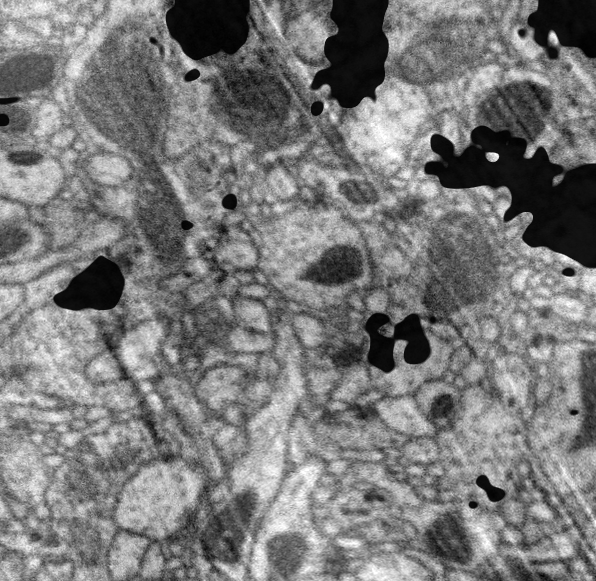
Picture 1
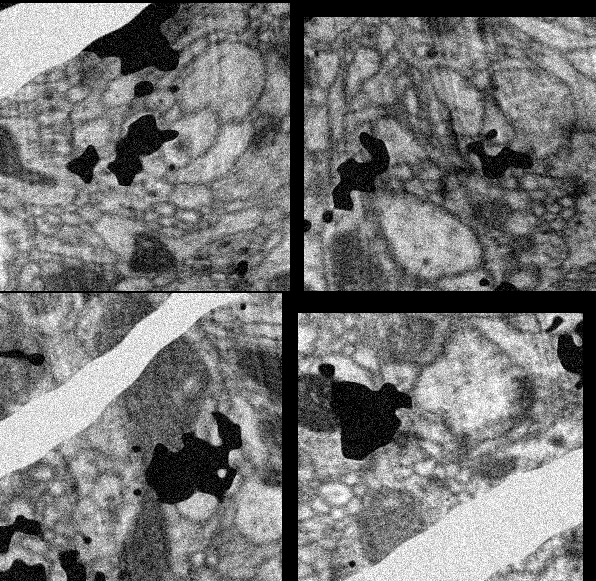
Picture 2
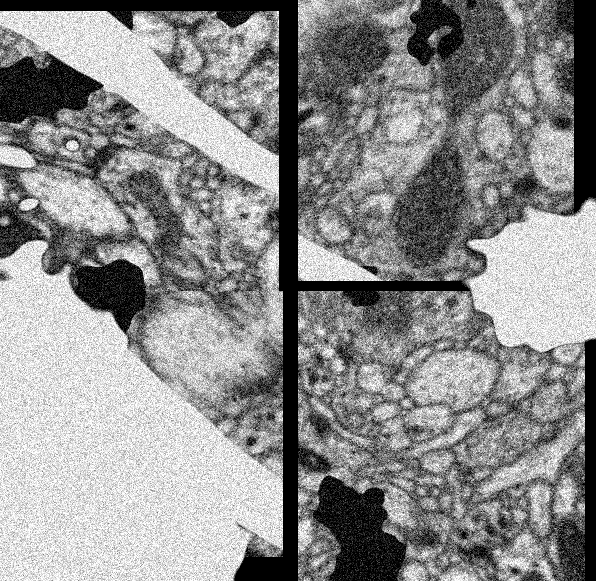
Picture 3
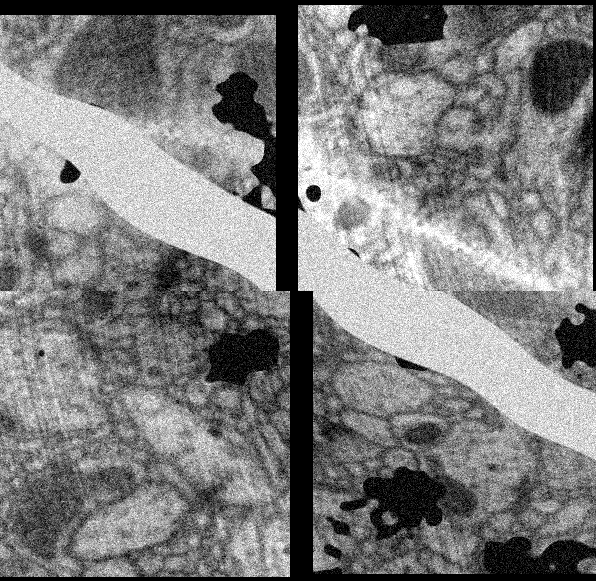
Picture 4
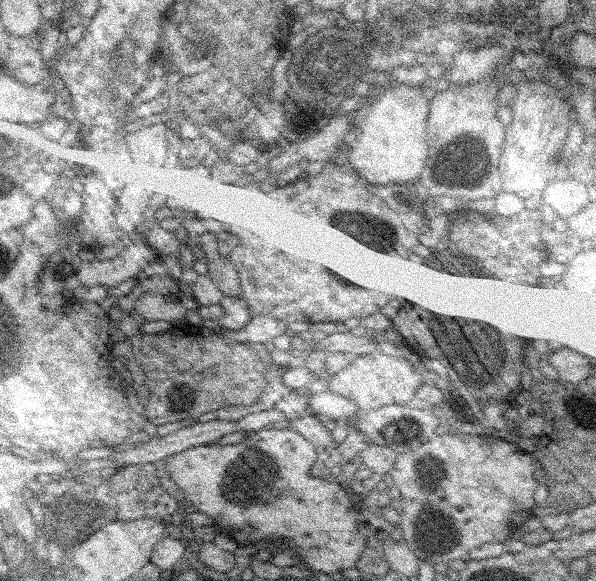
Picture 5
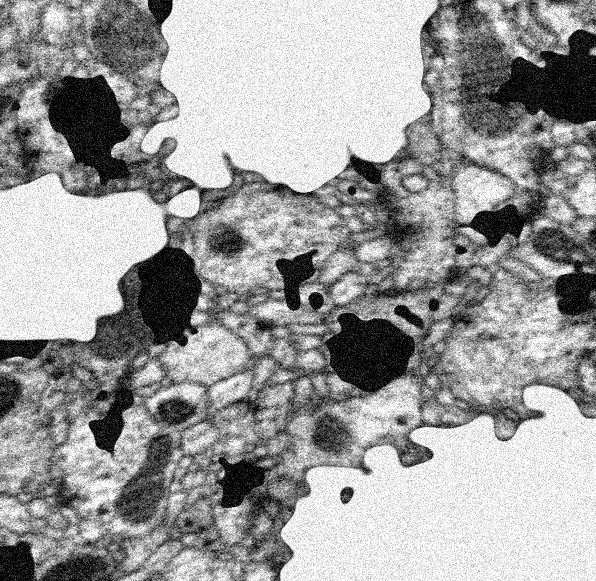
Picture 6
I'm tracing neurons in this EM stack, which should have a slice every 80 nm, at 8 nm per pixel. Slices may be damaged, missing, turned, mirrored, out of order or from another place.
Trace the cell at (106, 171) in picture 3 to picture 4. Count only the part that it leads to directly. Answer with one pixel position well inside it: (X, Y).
(44, 513)

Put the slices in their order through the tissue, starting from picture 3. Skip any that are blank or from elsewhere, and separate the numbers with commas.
3, 2, 1, 4, 6, 5

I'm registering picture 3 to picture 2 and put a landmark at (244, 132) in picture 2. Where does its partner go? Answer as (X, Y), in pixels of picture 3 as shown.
(481, 418)

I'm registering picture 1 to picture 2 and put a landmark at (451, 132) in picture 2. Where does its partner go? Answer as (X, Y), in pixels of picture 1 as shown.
(151, 373)

